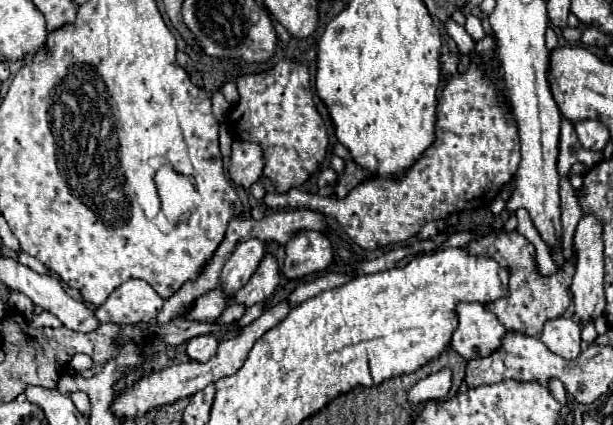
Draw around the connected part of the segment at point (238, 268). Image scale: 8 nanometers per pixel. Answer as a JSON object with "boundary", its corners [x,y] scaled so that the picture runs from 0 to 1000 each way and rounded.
{"boundary":[[[406,562],[387,576],[387,586],[380,591],[380,600],[374,605],[374,614],[361,638],[364,680],[370,689],[393,680],[406,661],[406,652],[416,642],[429,605],[432,605],[432,572],[423,562]]]}

